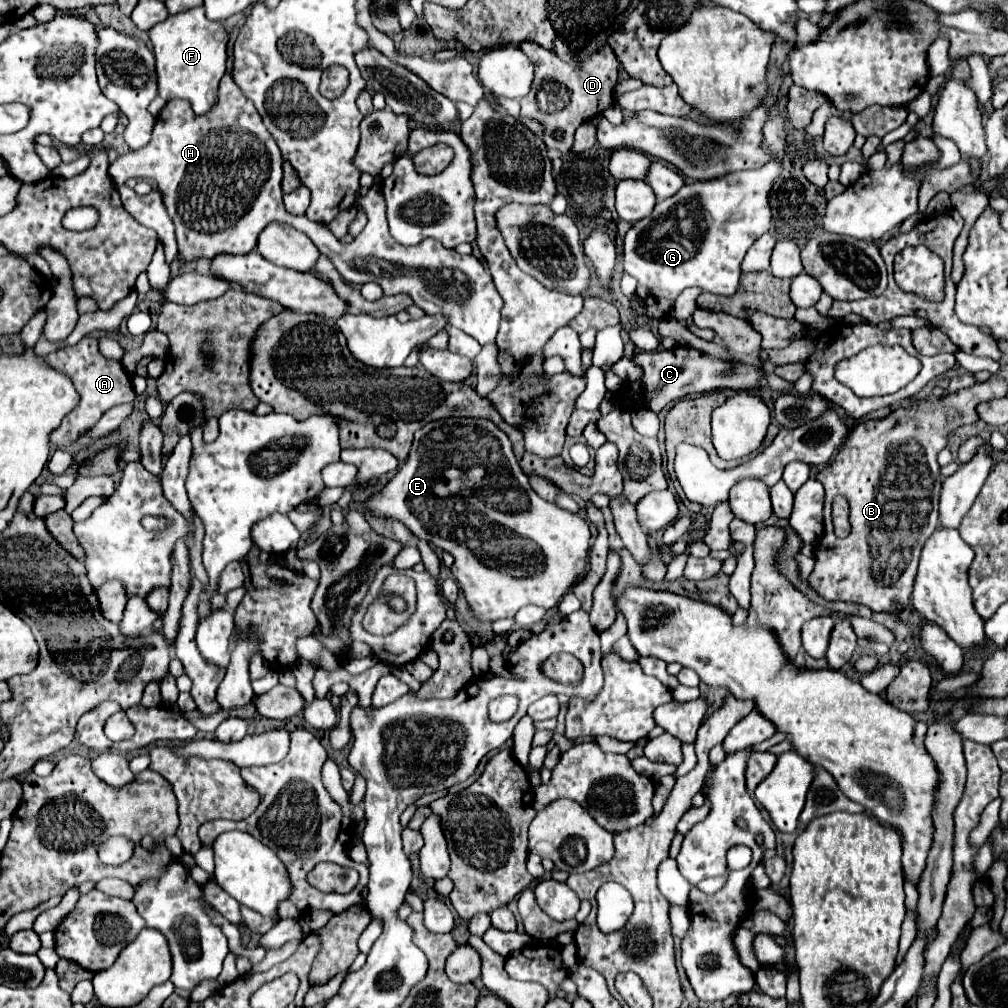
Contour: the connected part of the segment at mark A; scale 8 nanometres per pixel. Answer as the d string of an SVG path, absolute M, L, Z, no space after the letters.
M83 336L79 340L79 344L75 344L75 346L69 346L65 350L57 350L57 352L47 354L45 362L49 366L65 372L73 380L73 384L75 384L75 388L77 388L77 392L81 396L79 408L73 410L69 416L65 416L65 420L61 422L63 426L57 428L57 432L53 432L53 436L51 436L51 442L57 448L67 448L67 446L75 444L81 436L87 436L87 432L99 422L99 418L109 408L113 408L115 404L123 404L123 402L133 402L135 400L129 374L125 372L121 362L107 360L105 356L101 356L101 352L97 348L97 338L93 338L93 336Z

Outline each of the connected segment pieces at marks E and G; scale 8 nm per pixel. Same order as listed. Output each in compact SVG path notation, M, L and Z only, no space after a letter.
M447 418L419 428L407 462L381 494L365 502L363 508L381 516L397 518L405 522L417 538L429 540L433 546L447 550L455 558L451 572L469 606L487 622L513 618L517 610L527 604L551 610L587 572L591 538L587 520L537 496L529 478L519 468L505 432L485 418Z
M779 104L769 106L767 110L767 122L763 126L763 146L771 152L771 160L765 162L761 168L755 170L743 170L743 172L731 172L727 176L705 180L705 182L693 182L685 184L677 194L657 200L653 212L635 222L631 230L625 234L623 242L623 268L627 274L637 278L637 298L645 304L649 318L661 318L663 312L669 312L675 298L689 286L699 286L707 292L731 296L737 290L739 284L739 264L749 250L749 246L761 238L771 228L771 190L775 180L783 172L783 156L785 156L785 140L789 138L785 116L779 108Z

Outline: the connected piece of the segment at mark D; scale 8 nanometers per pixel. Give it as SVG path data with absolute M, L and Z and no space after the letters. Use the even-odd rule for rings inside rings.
M521 42L519 48L535 64L535 86L525 98L521 98L521 116L535 118L545 124L545 144L549 148L569 152L569 148L573 146L573 134L581 126L581 122L591 120L613 106L615 86L619 82L619 60L609 44L589 54L577 54L579 66L571 66L553 50L547 50L535 42ZM555 130L563 134L559 140L555 138Z

